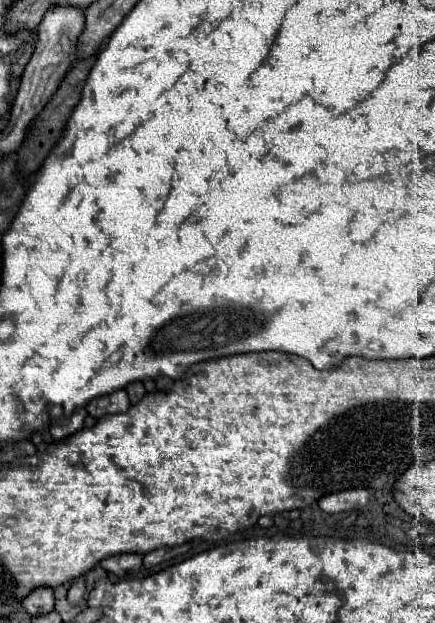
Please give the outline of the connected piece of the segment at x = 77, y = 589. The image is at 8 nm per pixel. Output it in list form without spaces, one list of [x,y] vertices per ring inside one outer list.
[[[83,577],[74,580],[70,588],[68,589],[68,600],[71,604],[76,605],[84,599],[86,592],[85,581]]]

